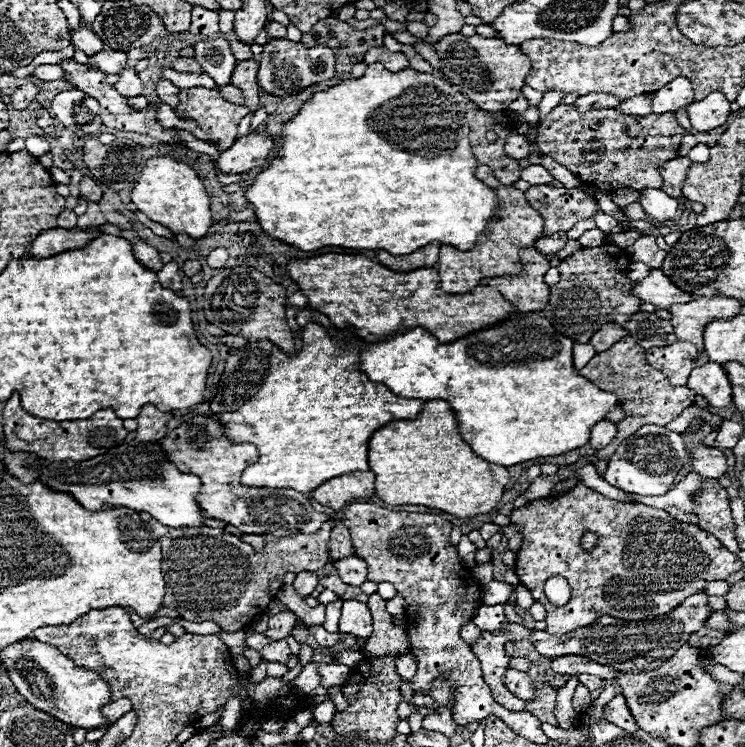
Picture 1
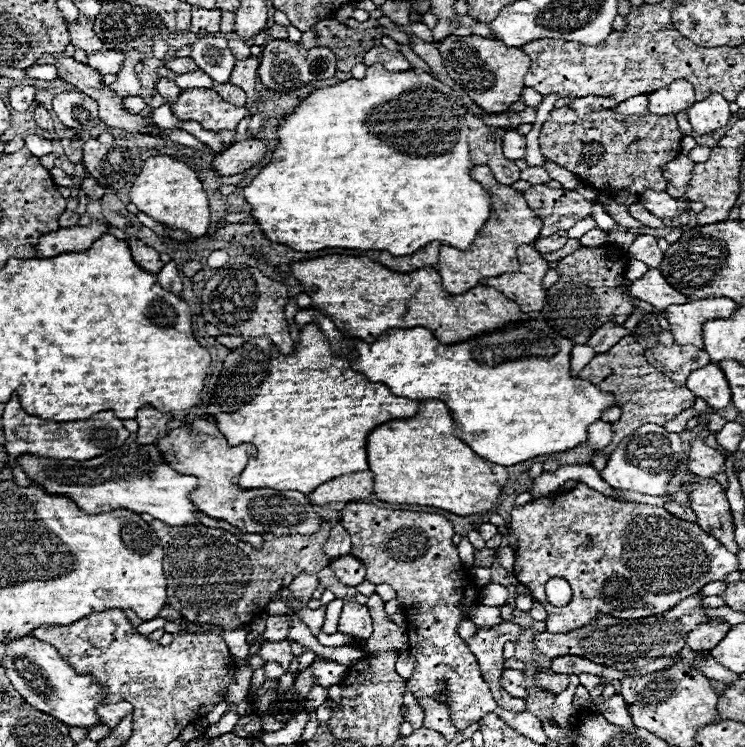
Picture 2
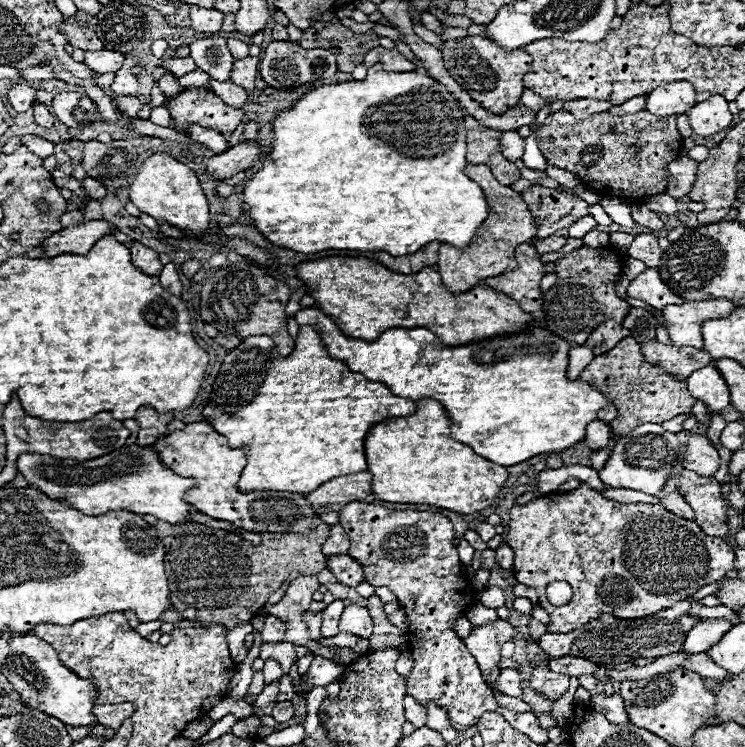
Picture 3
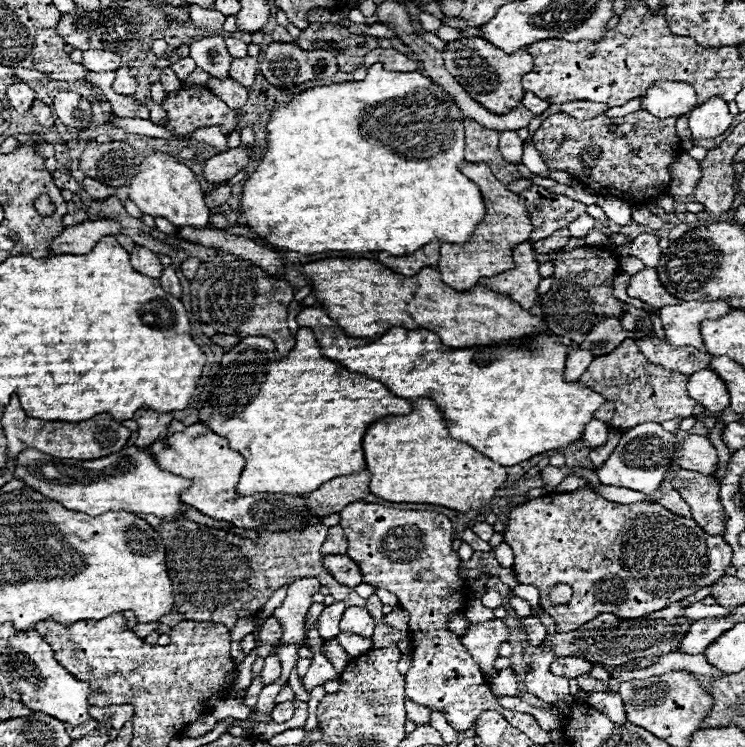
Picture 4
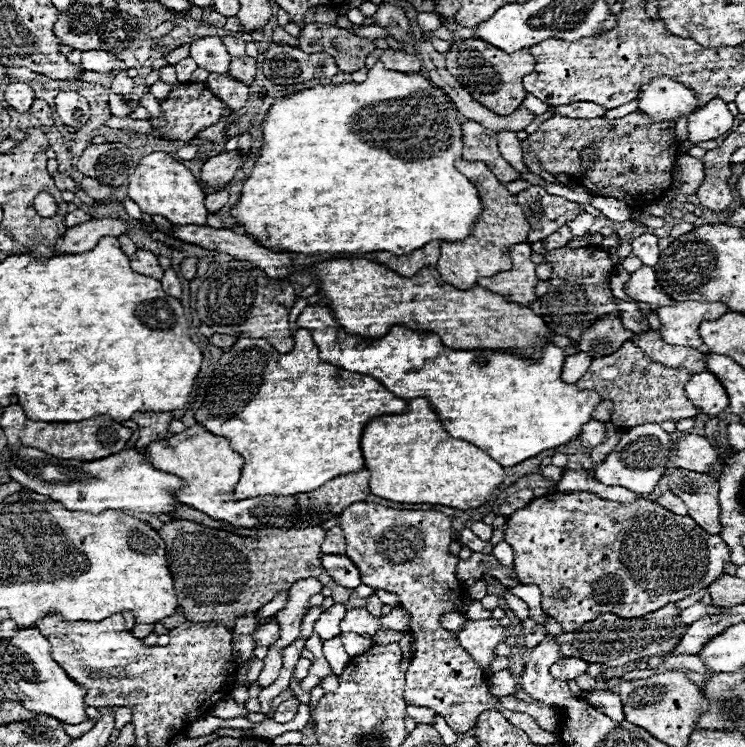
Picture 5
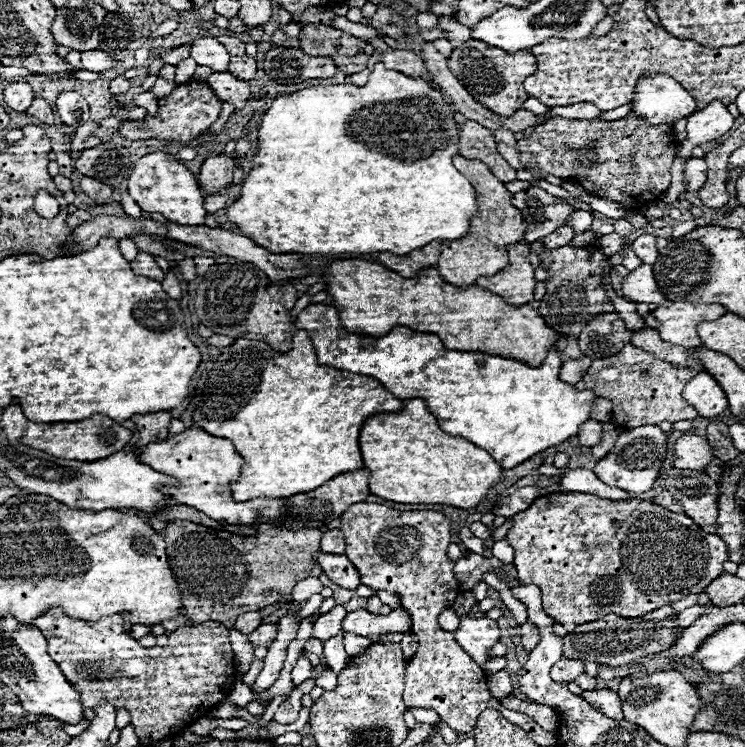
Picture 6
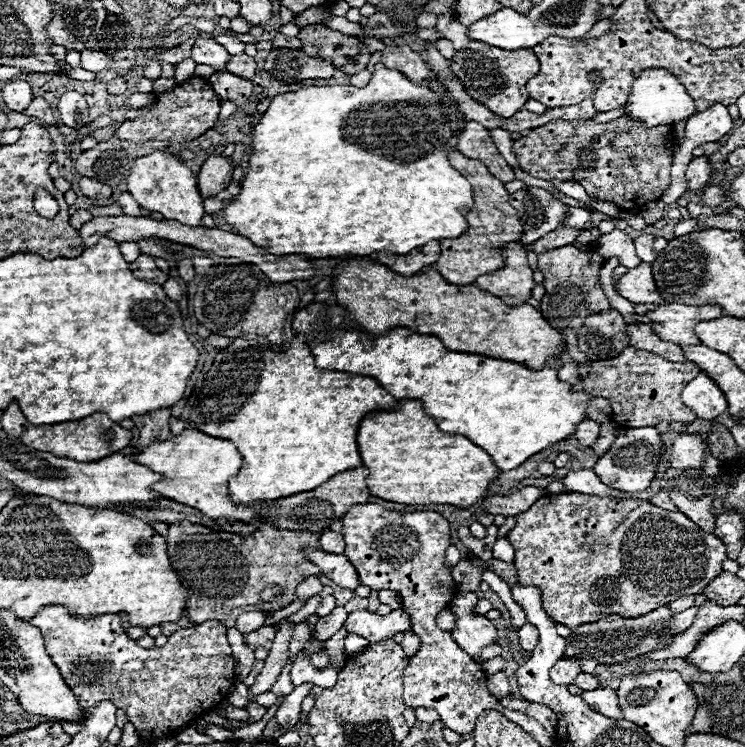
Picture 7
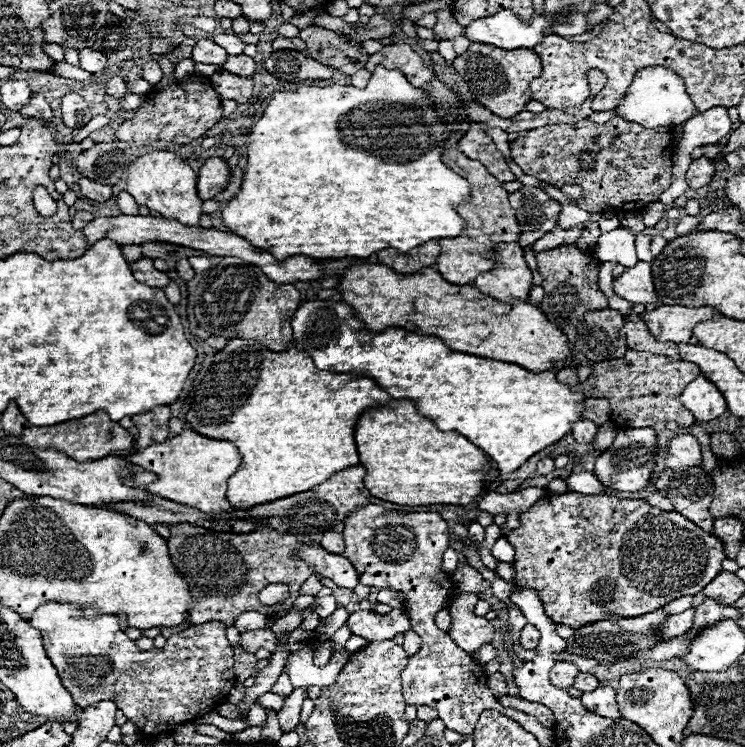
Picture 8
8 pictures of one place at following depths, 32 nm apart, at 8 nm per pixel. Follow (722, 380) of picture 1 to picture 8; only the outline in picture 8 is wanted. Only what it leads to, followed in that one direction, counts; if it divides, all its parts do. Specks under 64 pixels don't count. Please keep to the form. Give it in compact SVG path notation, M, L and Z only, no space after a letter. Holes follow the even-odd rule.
M702 374L684 388L680 400L696 416L696 420L708 422L726 412L726 400L722 398L722 392Z

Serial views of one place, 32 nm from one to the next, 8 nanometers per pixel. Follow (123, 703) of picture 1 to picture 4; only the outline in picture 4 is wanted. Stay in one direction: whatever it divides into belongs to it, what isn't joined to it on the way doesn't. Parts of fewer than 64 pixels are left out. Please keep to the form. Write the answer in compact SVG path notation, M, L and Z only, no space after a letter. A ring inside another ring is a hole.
M118 704L118 706L91 706L88 713L98 722L109 722L112 728L120 730L124 726L124 722L128 722L132 718L132 710L128 704Z

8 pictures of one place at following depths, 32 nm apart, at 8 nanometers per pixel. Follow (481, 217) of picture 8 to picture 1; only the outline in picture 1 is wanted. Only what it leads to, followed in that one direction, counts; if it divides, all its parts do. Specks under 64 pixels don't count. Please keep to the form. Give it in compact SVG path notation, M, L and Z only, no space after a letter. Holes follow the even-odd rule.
M484 164L476 170L476 176L486 186L490 186L492 190L496 190L496 194L500 198L500 210L498 210L498 216L494 216L490 220L490 224L486 226L486 230L480 234L474 250L460 252L454 246L442 244L442 248L440 248L440 260L438 260L438 266L436 266L438 274L440 274L440 286L438 288L442 292L462 294L462 292L474 290L480 284L482 278L520 274L522 272L520 250L522 248L532 248L534 242L542 236L542 230L544 230L544 222L542 222L540 214L526 202L526 196L524 196L522 190L498 182L494 178L494 172L488 166L484 166Z

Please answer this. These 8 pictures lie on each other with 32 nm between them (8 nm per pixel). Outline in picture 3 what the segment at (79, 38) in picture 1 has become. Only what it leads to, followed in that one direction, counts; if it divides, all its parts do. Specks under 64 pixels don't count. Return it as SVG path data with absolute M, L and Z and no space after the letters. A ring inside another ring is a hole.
M78 10L76 18L66 18L62 22L62 32L68 36L68 42L74 48L80 50L102 50L104 44L100 42L100 38L94 32L96 26L96 16L84 14L82 10Z

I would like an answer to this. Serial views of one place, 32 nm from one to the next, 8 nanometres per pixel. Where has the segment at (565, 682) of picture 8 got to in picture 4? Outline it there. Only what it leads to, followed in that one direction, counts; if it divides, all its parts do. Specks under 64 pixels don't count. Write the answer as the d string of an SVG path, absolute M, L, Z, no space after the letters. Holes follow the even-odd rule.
M556 658L552 664L552 672L556 676L566 676L566 678L578 678L582 674L590 674L594 664L586 662L584 658Z

